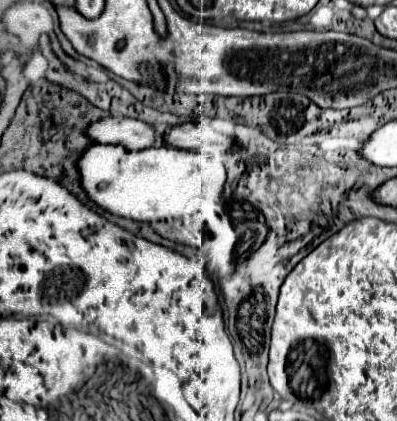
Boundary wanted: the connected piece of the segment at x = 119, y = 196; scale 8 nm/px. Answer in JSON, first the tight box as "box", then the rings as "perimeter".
{"box":[77,145,225,221],"perimeter":[[[89,145],[77,163],[81,185],[91,201],[113,215],[137,221],[161,221],[195,215],[201,203],[217,203],[225,169],[201,159],[195,151],[175,147],[149,147],[127,151],[121,145]]]}

